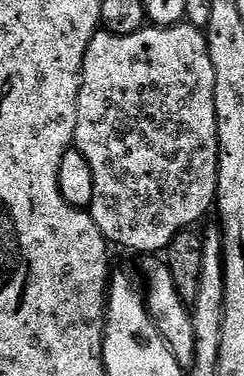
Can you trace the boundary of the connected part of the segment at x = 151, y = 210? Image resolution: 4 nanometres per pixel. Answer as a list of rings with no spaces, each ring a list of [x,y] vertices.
[[[179,24],[177,26],[155,26],[147,25],[146,29],[136,32],[132,36],[116,36],[115,34],[107,34],[99,32],[95,34],[94,39],[88,44],[88,52],[84,56],[84,64],[82,65],[82,87],[78,93],[78,115],[76,116],[76,132],[74,133],[74,146],[84,156],[84,160],[88,160],[88,165],[92,167],[92,204],[90,205],[89,214],[96,224],[96,228],[100,228],[100,232],[105,236],[107,243],[111,247],[123,246],[126,250],[131,250],[134,254],[158,254],[161,255],[165,251],[166,246],[180,233],[187,228],[197,227],[197,222],[205,216],[206,213],[213,211],[216,206],[218,196],[218,133],[216,132],[216,71],[212,69],[212,56],[208,56],[208,44],[206,43],[206,35],[199,27],[189,24]]]

